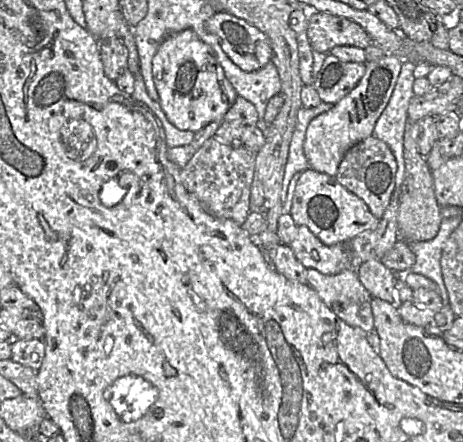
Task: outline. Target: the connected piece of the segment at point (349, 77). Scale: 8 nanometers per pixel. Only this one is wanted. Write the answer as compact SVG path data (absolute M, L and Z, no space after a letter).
M327 54L312 85L322 102L336 104L355 88L364 73L365 64L343 61Z

